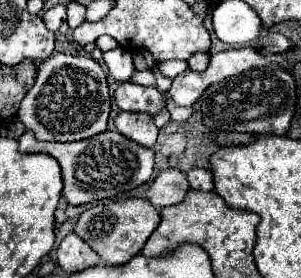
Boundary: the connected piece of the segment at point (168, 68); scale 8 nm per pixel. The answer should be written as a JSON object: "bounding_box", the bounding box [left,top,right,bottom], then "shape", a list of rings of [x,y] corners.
{"bounding_box":[157,61,187,77],"shape":[[[165,61],[165,63],[157,63],[157,67],[159,67],[159,71],[163,73],[163,75],[167,75],[167,77],[177,77],[179,73],[183,73],[183,71],[187,71],[187,61]]]}

